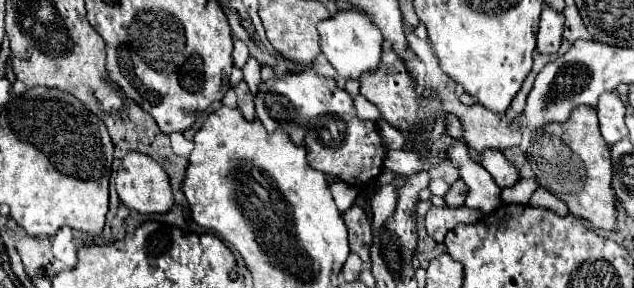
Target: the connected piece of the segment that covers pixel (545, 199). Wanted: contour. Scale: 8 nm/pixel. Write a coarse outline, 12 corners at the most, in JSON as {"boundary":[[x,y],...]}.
{"boundary":[[537,188],[529,200],[531,206],[567,214],[567,206]]}

